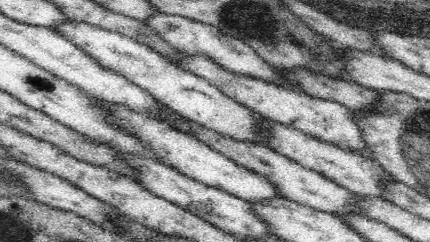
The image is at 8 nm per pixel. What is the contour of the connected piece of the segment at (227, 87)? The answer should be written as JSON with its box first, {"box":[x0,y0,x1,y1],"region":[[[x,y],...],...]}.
{"box":[179,53,371,152],"region":[[[183,53],[183,55],[185,55],[185,58],[183,58],[183,62],[179,64],[179,67],[207,80],[213,86],[219,88],[223,94],[263,115],[264,118],[278,122],[283,126],[296,128],[311,138],[318,138],[323,142],[344,149],[358,150],[358,152],[368,150],[368,152],[371,152],[371,147],[367,146],[367,142],[363,139],[363,131],[361,131],[359,123],[355,121],[354,112],[343,106],[343,104],[313,97],[307,93],[299,93],[290,88],[279,88],[276,84],[271,84],[265,80],[255,80],[250,76],[237,76],[231,72],[225,72],[222,68],[219,68],[218,64],[200,54],[191,56]]]}

